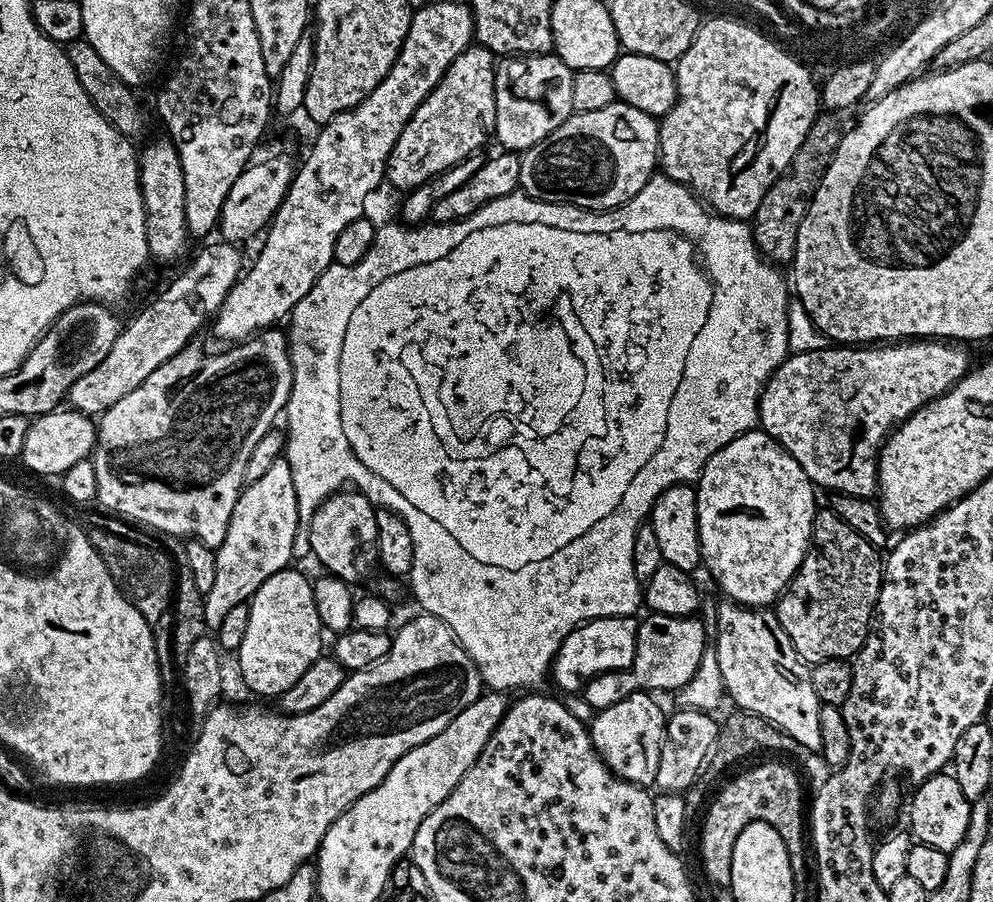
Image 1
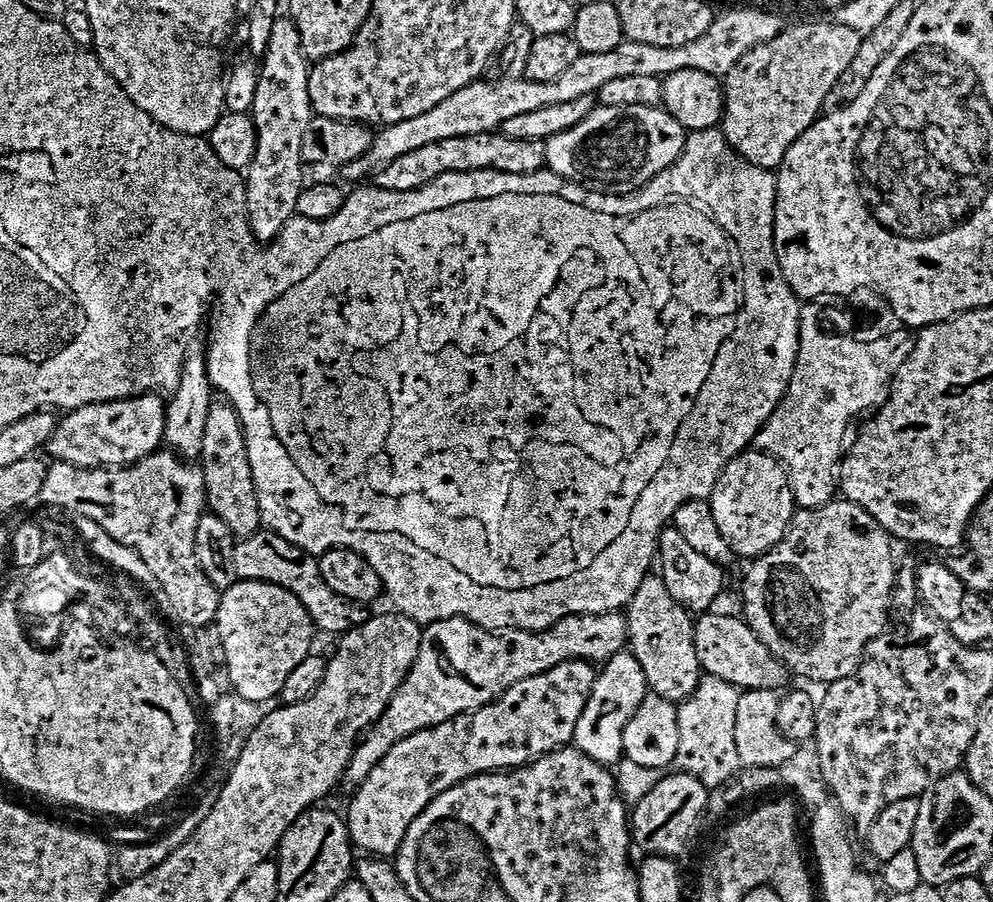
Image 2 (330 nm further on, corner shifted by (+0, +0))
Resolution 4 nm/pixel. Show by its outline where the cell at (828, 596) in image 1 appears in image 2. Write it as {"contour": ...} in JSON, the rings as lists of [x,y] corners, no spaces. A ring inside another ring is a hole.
{"contour":[[[833,498],[817,508],[796,508],[792,513],[788,528],[782,534],[782,538],[770,550],[766,550],[761,556],[755,557],[752,564],[744,572],[744,589],[740,596],[744,599],[744,612],[742,619],[754,630],[756,637],[766,645],[770,651],[786,665],[789,673],[805,676],[808,680],[824,680],[831,682],[838,678],[846,678],[858,666],[862,650],[872,639],[885,631],[890,613],[890,601],[892,598],[892,586],[896,582],[896,569],[898,561],[892,557],[893,537],[888,535],[888,531],[877,522],[862,506],[843,498]]]}

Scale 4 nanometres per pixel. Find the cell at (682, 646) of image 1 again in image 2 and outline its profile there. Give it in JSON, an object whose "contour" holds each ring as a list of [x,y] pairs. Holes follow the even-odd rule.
{"contour":[[[631,651],[615,652],[611,658],[599,665],[596,681],[590,690],[590,698],[586,698],[586,706],[582,706],[582,714],[578,714],[578,726],[574,726],[572,735],[575,747],[580,748],[599,764],[612,766],[617,753],[622,749],[622,730],[626,730],[626,722],[630,722],[630,714],[638,710],[638,702],[649,691],[646,678],[642,674],[642,666],[632,656]]]}

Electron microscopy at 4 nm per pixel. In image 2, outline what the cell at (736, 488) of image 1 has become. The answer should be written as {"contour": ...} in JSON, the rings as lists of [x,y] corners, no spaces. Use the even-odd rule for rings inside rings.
{"contour":[[[745,450],[725,464],[710,497],[714,522],[737,557],[761,556],[782,538],[794,511],[788,474],[773,456]]]}

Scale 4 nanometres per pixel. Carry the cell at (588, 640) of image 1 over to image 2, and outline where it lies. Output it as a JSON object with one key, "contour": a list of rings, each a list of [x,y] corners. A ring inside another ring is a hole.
{"contour":[[[567,660],[550,670],[542,670],[542,674],[514,682],[514,686],[480,708],[452,716],[446,722],[432,724],[394,742],[394,746],[390,746],[390,750],[382,754],[374,770],[370,770],[370,774],[366,774],[364,781],[353,791],[356,793],[348,804],[348,812],[346,811],[349,841],[361,853],[395,857],[410,822],[414,822],[417,814],[450,786],[477,776],[480,772],[520,768],[556,748],[571,745],[574,726],[578,726],[578,714],[582,714],[582,706],[586,706],[586,698],[590,698],[596,673],[597,669],[587,660]]]}

